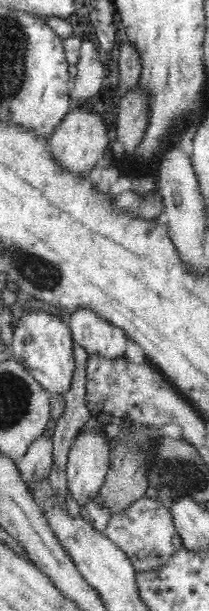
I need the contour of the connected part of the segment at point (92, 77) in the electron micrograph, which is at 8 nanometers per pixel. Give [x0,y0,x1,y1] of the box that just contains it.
[69,38,104,106]

